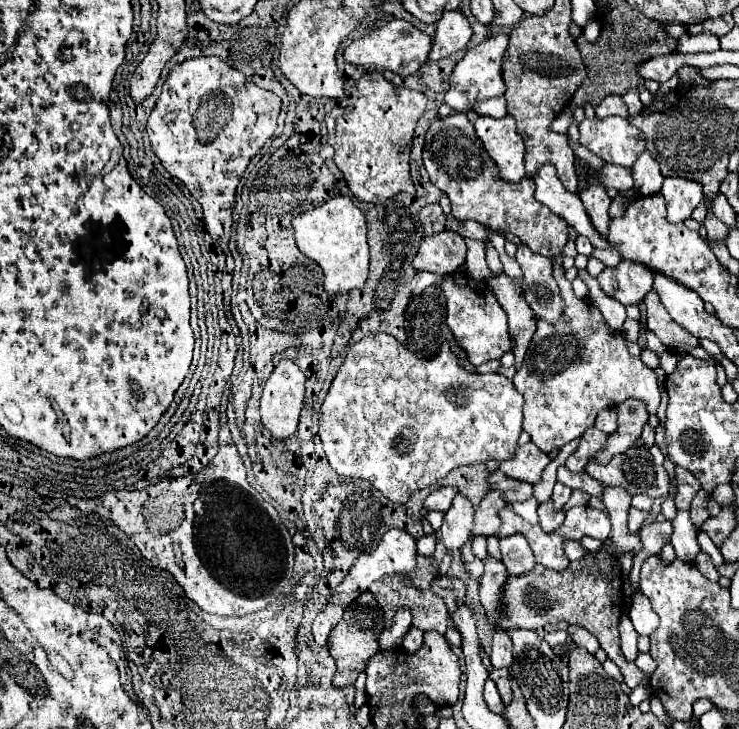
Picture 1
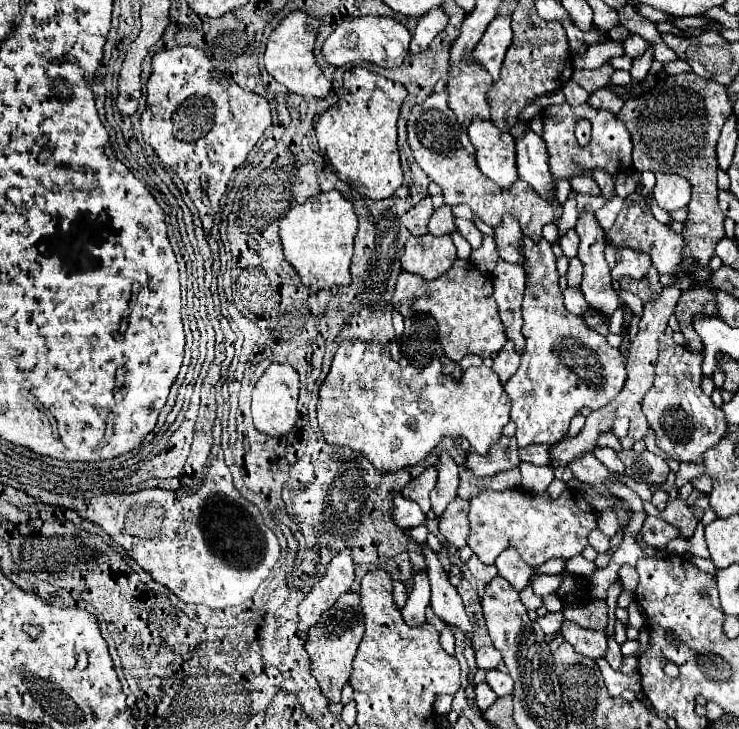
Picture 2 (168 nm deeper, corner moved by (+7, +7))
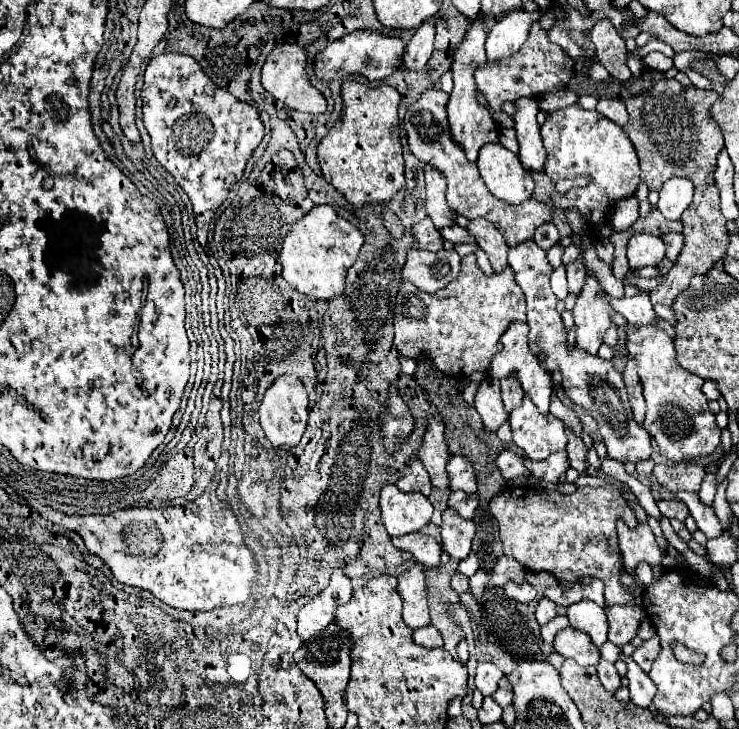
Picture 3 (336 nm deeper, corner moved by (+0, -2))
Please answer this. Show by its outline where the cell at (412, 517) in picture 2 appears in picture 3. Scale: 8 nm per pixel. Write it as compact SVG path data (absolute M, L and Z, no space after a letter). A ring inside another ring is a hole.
M395 485L381 489L381 519L391 537L421 531L433 513L433 505L421 493L403 493Z

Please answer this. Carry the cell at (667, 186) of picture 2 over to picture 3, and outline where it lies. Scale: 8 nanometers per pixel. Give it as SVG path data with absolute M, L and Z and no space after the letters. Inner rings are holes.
M671 177L663 183L663 189L659 191L659 203L657 209L671 221L681 219L683 211L693 201L693 183L689 179Z

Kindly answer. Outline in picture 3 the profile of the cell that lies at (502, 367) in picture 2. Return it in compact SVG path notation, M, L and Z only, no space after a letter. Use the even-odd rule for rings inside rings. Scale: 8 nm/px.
M509 377L509 379L501 379L501 399L503 399L503 407L507 411L507 415L517 409L517 405L521 405L523 401L523 389L519 385L517 379Z

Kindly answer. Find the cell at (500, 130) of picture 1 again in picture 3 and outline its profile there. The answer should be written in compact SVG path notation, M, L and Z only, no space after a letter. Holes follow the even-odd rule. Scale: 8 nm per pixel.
M501 143L485 145L477 159L479 173L487 189L501 201L523 203L533 195L533 177L521 165L519 157L507 151Z

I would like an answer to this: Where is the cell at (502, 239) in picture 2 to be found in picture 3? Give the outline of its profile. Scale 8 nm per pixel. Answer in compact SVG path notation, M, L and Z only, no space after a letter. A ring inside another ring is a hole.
M473 219L467 225L469 235L475 239L477 247L483 249L489 257L489 263L493 267L493 271L501 271L507 265L507 243L503 239L503 235L499 233L499 229L495 225L491 225L485 219Z

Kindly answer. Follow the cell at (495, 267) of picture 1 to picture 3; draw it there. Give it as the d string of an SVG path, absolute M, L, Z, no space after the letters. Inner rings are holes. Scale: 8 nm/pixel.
M451 225L451 227L445 227L445 229L439 229L441 237L451 241L451 243L473 243L473 237L459 225Z

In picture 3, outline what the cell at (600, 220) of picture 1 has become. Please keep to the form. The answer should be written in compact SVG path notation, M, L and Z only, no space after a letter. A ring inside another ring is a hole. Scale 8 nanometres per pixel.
M587 275L583 293L577 299L573 309L575 317L575 347L587 353L597 355L597 349L603 343L605 331L611 327L613 307L599 297L603 293L595 277Z

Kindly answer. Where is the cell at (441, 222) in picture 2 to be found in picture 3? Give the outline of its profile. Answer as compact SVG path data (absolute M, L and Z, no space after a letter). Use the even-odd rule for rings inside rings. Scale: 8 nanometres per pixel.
M425 217L417 225L413 225L411 233L413 233L413 239L415 239L415 247L425 249L425 251L433 251L433 253L443 249L441 233L435 229L435 225L431 223L429 217Z

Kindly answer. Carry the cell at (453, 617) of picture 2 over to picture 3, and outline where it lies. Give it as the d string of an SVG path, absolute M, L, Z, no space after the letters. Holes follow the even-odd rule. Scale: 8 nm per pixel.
M409 533L401 537L393 537L391 543L401 551L409 551L421 565L439 567L441 545L433 537L423 533Z

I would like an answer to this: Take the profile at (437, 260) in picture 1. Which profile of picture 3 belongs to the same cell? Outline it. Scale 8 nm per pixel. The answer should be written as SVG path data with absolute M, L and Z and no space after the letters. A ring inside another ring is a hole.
M409 249L401 277L425 293L435 293L459 275L459 265L461 257L455 249L441 249L439 253Z

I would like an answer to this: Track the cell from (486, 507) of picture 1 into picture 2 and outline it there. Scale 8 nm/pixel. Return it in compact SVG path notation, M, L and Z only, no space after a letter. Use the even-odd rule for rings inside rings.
M456 498L440 518L442 536L456 548L464 548L466 540L470 536L470 522L468 522L470 506L468 504L470 504L470 500Z

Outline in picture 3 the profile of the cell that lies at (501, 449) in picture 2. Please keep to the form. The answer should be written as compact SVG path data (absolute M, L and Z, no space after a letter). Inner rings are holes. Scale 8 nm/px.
M453 455L449 459L447 473L449 473L449 489L451 491L465 491L469 495L473 495L477 491L475 471L463 455Z

